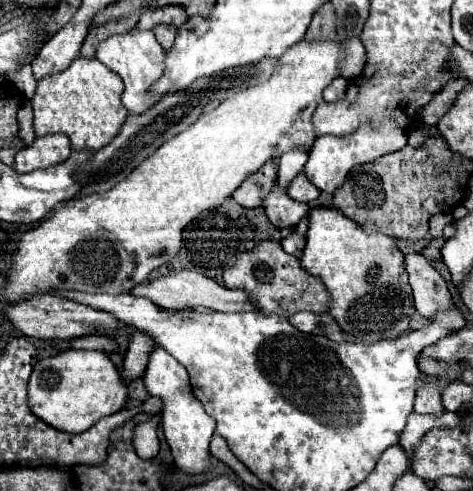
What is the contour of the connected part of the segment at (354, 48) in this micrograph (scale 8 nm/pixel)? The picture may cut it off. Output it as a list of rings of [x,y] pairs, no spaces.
[[[359,39],[345,41],[343,47],[345,47],[345,59],[341,59],[339,75],[345,79],[353,79],[353,77],[361,75],[361,71],[365,67],[365,47]]]

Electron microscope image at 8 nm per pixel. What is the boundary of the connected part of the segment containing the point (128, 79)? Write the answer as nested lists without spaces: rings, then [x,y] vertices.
[[[129,31],[125,35],[109,37],[99,45],[95,57],[123,79],[125,83],[123,105],[129,109],[129,113],[135,113],[135,115],[147,113],[147,109],[151,109],[157,103],[157,101],[147,101],[147,89],[151,89],[151,85],[163,75],[165,51],[155,39],[153,31]]]

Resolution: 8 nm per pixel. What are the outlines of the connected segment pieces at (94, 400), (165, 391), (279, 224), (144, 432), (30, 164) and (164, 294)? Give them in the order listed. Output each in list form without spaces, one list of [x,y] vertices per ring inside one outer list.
[[[67,349],[49,359],[41,359],[29,379],[29,407],[51,427],[65,433],[83,433],[101,417],[121,411],[127,401],[127,385],[113,361],[101,351]]]
[[[157,347],[149,357],[143,381],[151,395],[163,399],[163,431],[171,447],[175,465],[187,475],[205,473],[209,469],[209,441],[215,431],[215,421],[211,421],[211,417],[203,411],[199,399],[191,393],[187,369],[165,349]]]
[[[275,183],[273,191],[267,195],[265,203],[265,213],[269,217],[269,221],[277,227],[277,229],[285,229],[285,227],[295,227],[303,217],[309,215],[309,207],[305,203],[297,203],[293,201],[283,187],[279,187]]]
[[[151,421],[139,423],[135,427],[133,445],[135,445],[135,451],[139,453],[139,457],[143,457],[143,459],[153,459],[159,453],[159,439],[157,439],[155,425]]]
[[[61,133],[37,137],[31,145],[17,151],[15,155],[15,171],[29,173],[35,169],[47,169],[61,165],[71,155],[69,139]]]
[[[177,271],[147,283],[141,283],[137,287],[133,287],[131,291],[133,295],[139,297],[147,297],[151,299],[157,307],[169,309],[169,311],[183,311],[183,309],[195,309],[195,307],[207,307],[213,311],[223,311],[223,313],[231,313],[231,311],[255,311],[255,303],[251,299],[249,293],[239,291],[239,289],[227,289],[225,285],[219,285],[217,281],[195,273],[195,271]]]

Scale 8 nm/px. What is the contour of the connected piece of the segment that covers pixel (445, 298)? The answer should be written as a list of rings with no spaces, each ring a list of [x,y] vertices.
[[[405,255],[405,269],[413,287],[415,309],[421,317],[433,321],[439,311],[447,311],[453,305],[453,297],[447,289],[445,279],[431,267],[431,263],[423,255]]]

